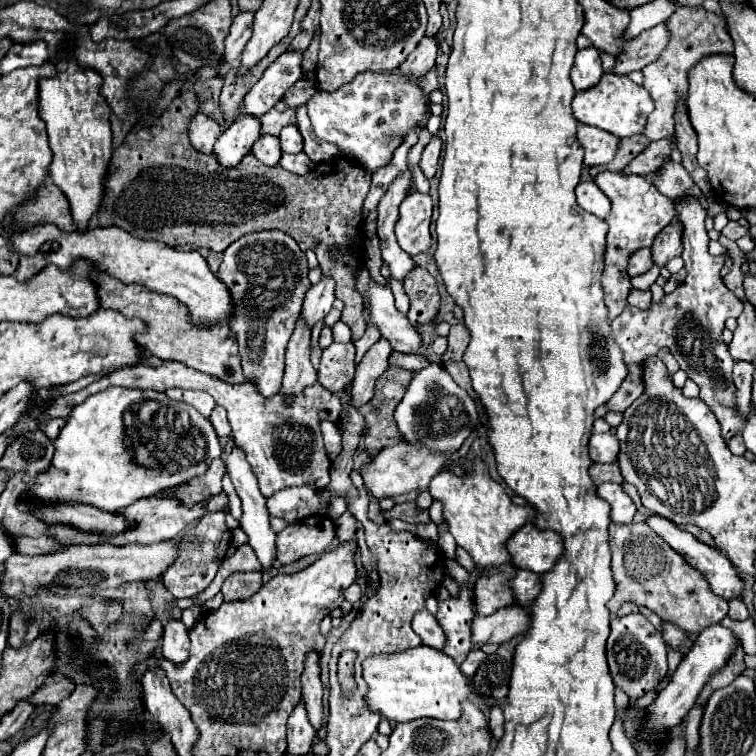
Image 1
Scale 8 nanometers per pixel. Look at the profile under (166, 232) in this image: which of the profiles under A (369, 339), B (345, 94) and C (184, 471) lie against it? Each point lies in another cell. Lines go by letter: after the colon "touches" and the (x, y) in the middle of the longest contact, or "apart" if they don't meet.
A: touches (363, 333)
B: touches (359, 163)
C: apart

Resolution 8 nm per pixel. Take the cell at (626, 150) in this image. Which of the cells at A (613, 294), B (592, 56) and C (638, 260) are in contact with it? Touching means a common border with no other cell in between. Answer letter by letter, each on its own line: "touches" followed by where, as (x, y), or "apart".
A: touches (607, 170)
B: apart
C: apart

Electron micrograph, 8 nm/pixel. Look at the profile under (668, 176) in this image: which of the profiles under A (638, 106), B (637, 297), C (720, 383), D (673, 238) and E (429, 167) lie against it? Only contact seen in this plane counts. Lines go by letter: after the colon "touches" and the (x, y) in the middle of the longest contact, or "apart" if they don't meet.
A: apart
B: apart
C: touches (686, 192)
D: apart
E: apart

